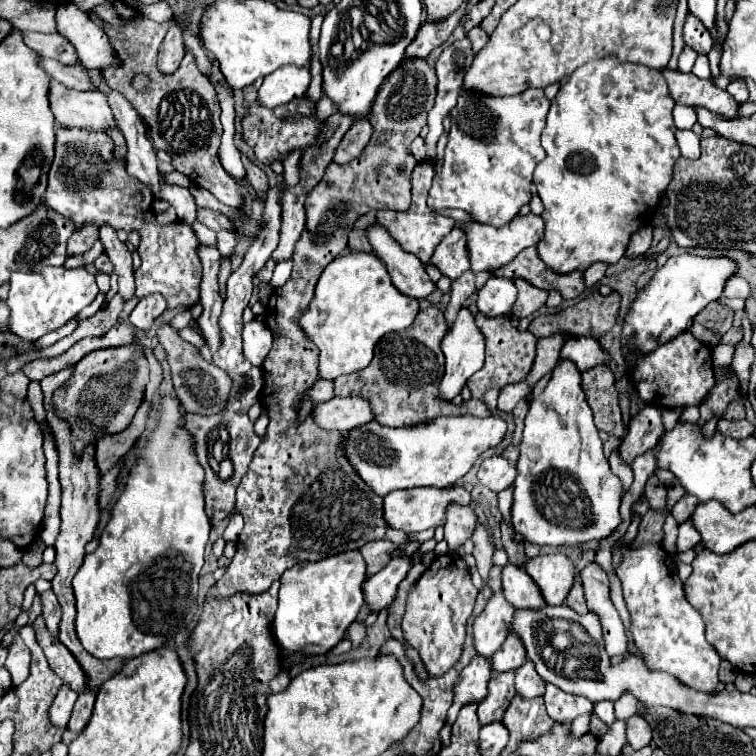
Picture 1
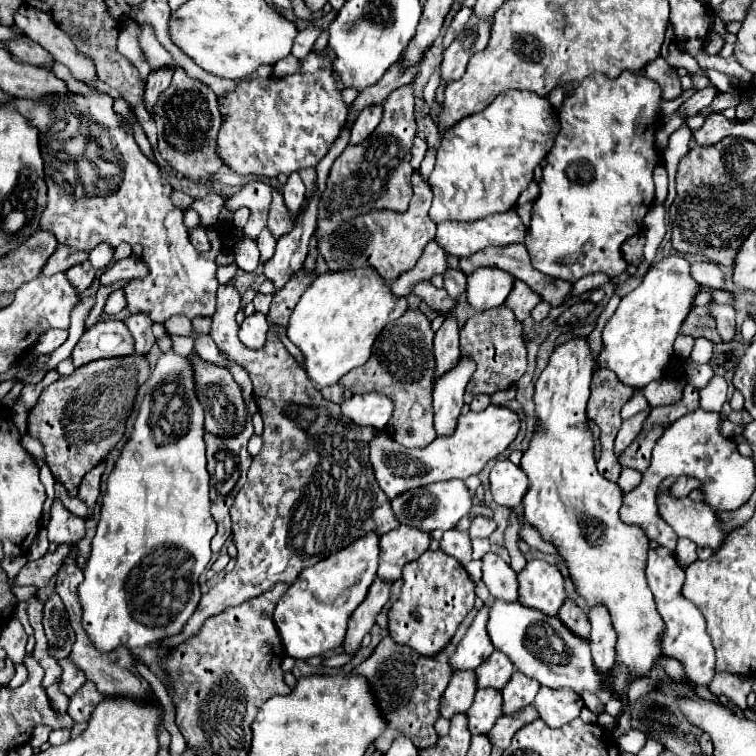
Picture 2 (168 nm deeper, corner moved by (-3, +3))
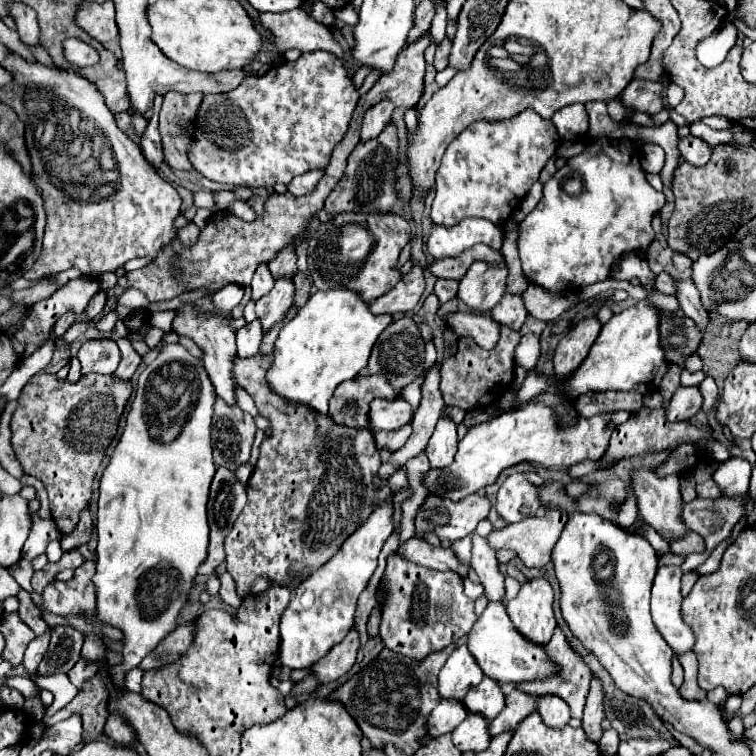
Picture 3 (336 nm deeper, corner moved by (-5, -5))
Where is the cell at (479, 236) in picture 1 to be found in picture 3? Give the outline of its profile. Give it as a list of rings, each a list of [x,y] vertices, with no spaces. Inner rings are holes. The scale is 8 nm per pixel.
[[[465,219],[453,227],[433,225],[425,247],[431,257],[443,259],[455,257],[477,243],[485,243],[491,249],[499,251],[503,245],[503,231],[491,221],[483,219]]]

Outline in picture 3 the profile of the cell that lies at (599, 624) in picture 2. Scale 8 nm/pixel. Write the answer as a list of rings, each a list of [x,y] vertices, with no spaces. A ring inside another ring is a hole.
[[[593,679],[589,697],[587,697],[587,703],[583,709],[583,719],[581,719],[581,727],[587,735],[587,739],[593,743],[597,743],[603,735],[601,721],[603,721],[603,689],[601,689],[599,681]]]

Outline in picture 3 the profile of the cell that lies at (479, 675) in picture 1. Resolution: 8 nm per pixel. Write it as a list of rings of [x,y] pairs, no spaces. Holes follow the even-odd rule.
[[[441,701],[433,709],[427,721],[427,735],[439,737],[439,735],[451,733],[465,717],[467,717],[467,709],[463,709],[461,701]]]

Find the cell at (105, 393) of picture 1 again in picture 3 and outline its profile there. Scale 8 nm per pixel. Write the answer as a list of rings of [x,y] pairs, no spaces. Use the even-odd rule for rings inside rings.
[[[37,373],[23,387],[17,407],[11,417],[11,447],[25,475],[37,477],[49,495],[49,509],[61,535],[67,535],[79,523],[81,511],[87,509],[91,499],[91,483],[97,467],[105,457],[105,449],[113,441],[119,425],[119,417],[131,397],[129,381],[111,381],[111,375],[83,375],[77,383],[61,381],[57,375]]]

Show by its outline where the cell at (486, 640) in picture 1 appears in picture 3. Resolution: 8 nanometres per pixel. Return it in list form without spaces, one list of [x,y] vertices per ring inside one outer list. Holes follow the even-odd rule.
[[[461,645],[449,655],[447,663],[439,673],[439,685],[437,685],[439,697],[459,701],[463,699],[463,693],[475,687],[481,679],[483,679],[483,671],[479,669],[479,665],[475,665],[471,653],[467,653],[467,647]]]

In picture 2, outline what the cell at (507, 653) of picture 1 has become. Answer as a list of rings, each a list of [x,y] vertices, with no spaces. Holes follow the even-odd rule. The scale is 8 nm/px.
[[[495,649],[495,653],[489,655],[489,659],[485,659],[485,663],[481,663],[475,673],[477,673],[477,685],[479,687],[495,687],[495,689],[503,689],[505,683],[511,679],[515,667],[511,663],[511,659],[501,653],[499,649]]]

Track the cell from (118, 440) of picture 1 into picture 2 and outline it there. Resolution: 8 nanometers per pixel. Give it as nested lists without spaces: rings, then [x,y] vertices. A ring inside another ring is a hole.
[[[101,461],[95,469],[91,469],[91,471],[83,477],[83,481],[81,481],[81,485],[79,485],[79,497],[81,497],[91,509],[95,507],[97,499],[101,497],[101,475],[103,475],[103,471],[105,471],[105,461]]]

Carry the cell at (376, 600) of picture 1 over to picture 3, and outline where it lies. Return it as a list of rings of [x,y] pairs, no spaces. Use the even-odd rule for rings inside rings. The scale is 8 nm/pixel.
[[[353,627],[339,645],[335,645],[323,659],[319,659],[311,667],[311,675],[317,679],[319,685],[337,681],[355,665],[357,651],[359,651],[359,635],[357,629]]]

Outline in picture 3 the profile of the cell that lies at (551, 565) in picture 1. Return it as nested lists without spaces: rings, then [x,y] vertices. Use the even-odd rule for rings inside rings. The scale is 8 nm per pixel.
[[[533,579],[527,581],[517,597],[513,601],[507,603],[507,615],[513,623],[513,627],[531,643],[535,645],[547,645],[547,641],[553,637],[553,631],[557,627],[555,617],[553,617],[553,589],[549,585],[549,581],[545,579]]]

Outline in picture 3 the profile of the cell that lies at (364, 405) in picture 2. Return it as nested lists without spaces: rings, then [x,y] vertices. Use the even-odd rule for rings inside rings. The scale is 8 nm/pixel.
[[[401,397],[395,401],[375,399],[371,403],[369,421],[371,421],[373,431],[399,429],[399,427],[411,423],[411,419],[413,419],[413,407],[407,401],[403,401]]]

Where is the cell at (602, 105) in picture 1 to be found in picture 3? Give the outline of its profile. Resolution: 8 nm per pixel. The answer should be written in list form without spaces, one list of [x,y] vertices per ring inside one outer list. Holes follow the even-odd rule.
[[[607,137],[587,141],[587,151],[569,159],[567,165],[543,185],[541,201],[519,225],[517,237],[523,273],[533,285],[555,293],[575,291],[583,285],[609,279],[611,265],[623,253],[647,251],[647,247],[655,239],[651,221],[665,205],[665,195],[655,191],[647,183],[639,163],[639,153],[635,151],[635,147],[631,147],[633,145],[629,141],[611,141]]]

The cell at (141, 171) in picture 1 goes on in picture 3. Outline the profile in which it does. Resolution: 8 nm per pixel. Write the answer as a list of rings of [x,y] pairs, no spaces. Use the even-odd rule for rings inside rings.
[[[7,3],[9,17],[15,21],[15,31],[25,45],[39,45],[39,27],[35,11],[23,3]]]

